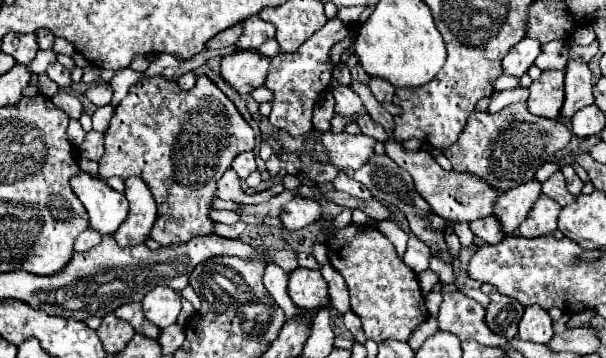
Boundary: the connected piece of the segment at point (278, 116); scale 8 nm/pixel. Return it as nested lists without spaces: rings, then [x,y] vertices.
[[[332,18],[326,22],[322,30],[318,30],[314,36],[310,36],[296,52],[284,54],[280,52],[270,60],[270,70],[266,76],[266,88],[274,92],[272,98],[272,112],[270,122],[278,130],[284,130],[286,134],[306,134],[312,130],[312,108],[316,104],[316,98],[322,90],[328,88],[332,68],[328,64],[330,48],[346,38],[350,34],[350,26],[342,24],[338,18]]]

